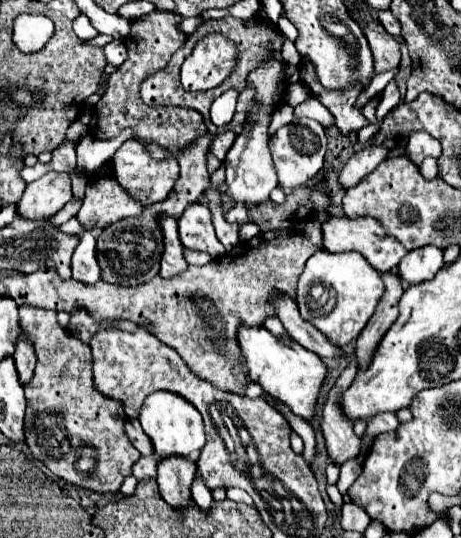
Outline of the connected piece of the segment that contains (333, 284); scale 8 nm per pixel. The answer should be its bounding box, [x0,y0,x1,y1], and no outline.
[296,251,384,347]

